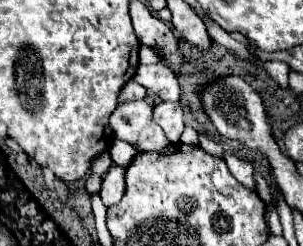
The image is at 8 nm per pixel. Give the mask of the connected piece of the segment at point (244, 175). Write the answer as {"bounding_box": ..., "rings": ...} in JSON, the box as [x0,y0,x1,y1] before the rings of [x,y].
{"bounding_box":[223,152,255,190],"rings":[[[225,152],[225,154],[223,154],[223,160],[227,162],[229,172],[231,172],[243,186],[255,190],[255,182],[253,182],[253,166],[251,166],[251,162],[241,160],[241,158],[237,158],[237,156],[231,154],[231,152]]]}

